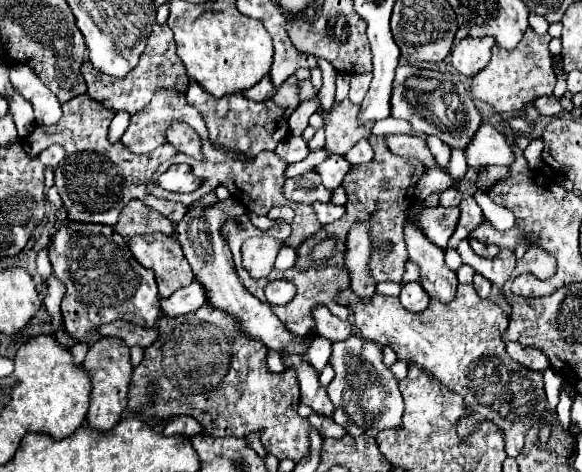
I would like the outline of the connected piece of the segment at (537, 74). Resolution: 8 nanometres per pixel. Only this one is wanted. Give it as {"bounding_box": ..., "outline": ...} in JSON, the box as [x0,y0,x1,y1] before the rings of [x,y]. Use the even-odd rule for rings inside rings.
{"bounding_box":[472,28,556,114],"outline":[[[532,28],[526,30],[524,38],[518,42],[514,50],[504,50],[494,46],[492,60],[484,70],[480,70],[472,78],[472,96],[488,102],[500,114],[504,112],[518,112],[530,100],[540,96],[550,96],[556,86],[556,74],[552,68],[552,54],[548,50],[550,34],[536,34]]]}

